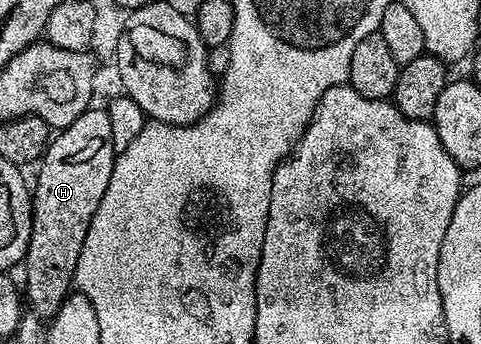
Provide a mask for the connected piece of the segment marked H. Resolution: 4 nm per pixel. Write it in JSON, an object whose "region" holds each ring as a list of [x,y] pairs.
{"region":[[[87,108],[67,128],[61,129],[46,145],[38,168],[38,181],[32,184],[32,207],[34,221],[30,231],[30,244],[26,247],[24,269],[26,268],[26,288],[24,284],[24,300],[43,322],[49,321],[66,301],[72,291],[76,262],[80,262],[80,254],[84,246],[84,238],[88,234],[88,226],[96,214],[96,206],[100,206],[100,198],[104,198],[104,190],[108,190],[108,178],[112,178],[112,166],[115,158],[112,142],[112,122],[108,122],[106,109]]]}

